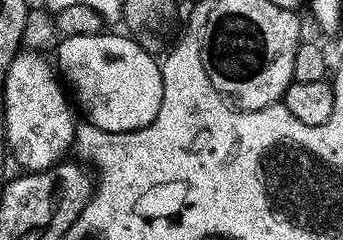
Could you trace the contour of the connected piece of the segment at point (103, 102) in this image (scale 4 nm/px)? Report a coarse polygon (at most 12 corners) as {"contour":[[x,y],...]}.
{"contour":[[130,35],[64,36],[58,71],[106,132],[161,110],[160,61]]}

